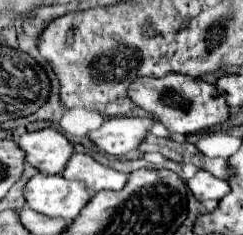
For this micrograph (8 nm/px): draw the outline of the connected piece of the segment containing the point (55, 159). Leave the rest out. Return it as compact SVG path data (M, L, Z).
M51 127L23 135L17 145L21 151L25 151L25 161L29 165L49 175L63 171L63 165L67 165L73 153L73 145Z

